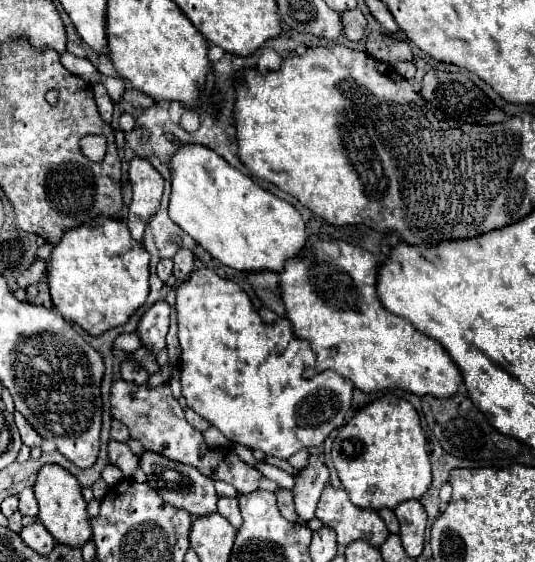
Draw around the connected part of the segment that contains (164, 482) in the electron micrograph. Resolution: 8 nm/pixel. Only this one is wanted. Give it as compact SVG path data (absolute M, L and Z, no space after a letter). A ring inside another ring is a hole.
M143 451L141 453L141 469L147 475L147 483L171 505L189 511L193 517L209 515L217 511L217 493L213 487L213 481L209 477L203 477L195 467L183 465L177 461L171 461L159 453L153 451Z

